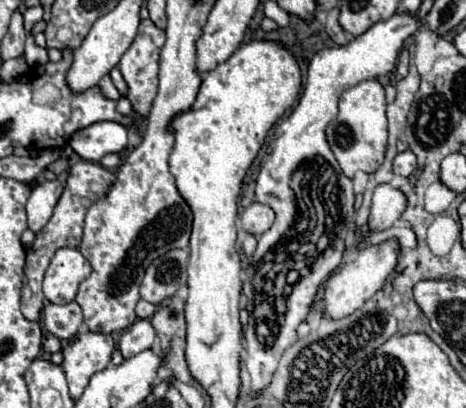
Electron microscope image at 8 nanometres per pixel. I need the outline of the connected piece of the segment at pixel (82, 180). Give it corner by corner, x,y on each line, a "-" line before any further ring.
78,161
76,165
72,165
72,171
68,175
68,183
64,187
64,193
58,201
58,205
54,207
54,213
50,217
50,221
44,225
42,231
36,233
36,239
32,243
32,247
26,253
26,267
24,267
24,287
22,287
22,313
28,321
38,321
40,319
40,311
44,305
44,293
42,293
42,279
44,279
44,271
50,263
50,259
54,257
54,253
60,247
78,247
80,239
82,239
82,227
84,227
84,215
88,211
88,207
102,195
106,195
106,191
110,189
114,181
114,173
108,171
106,167
102,167
100,163
94,161

